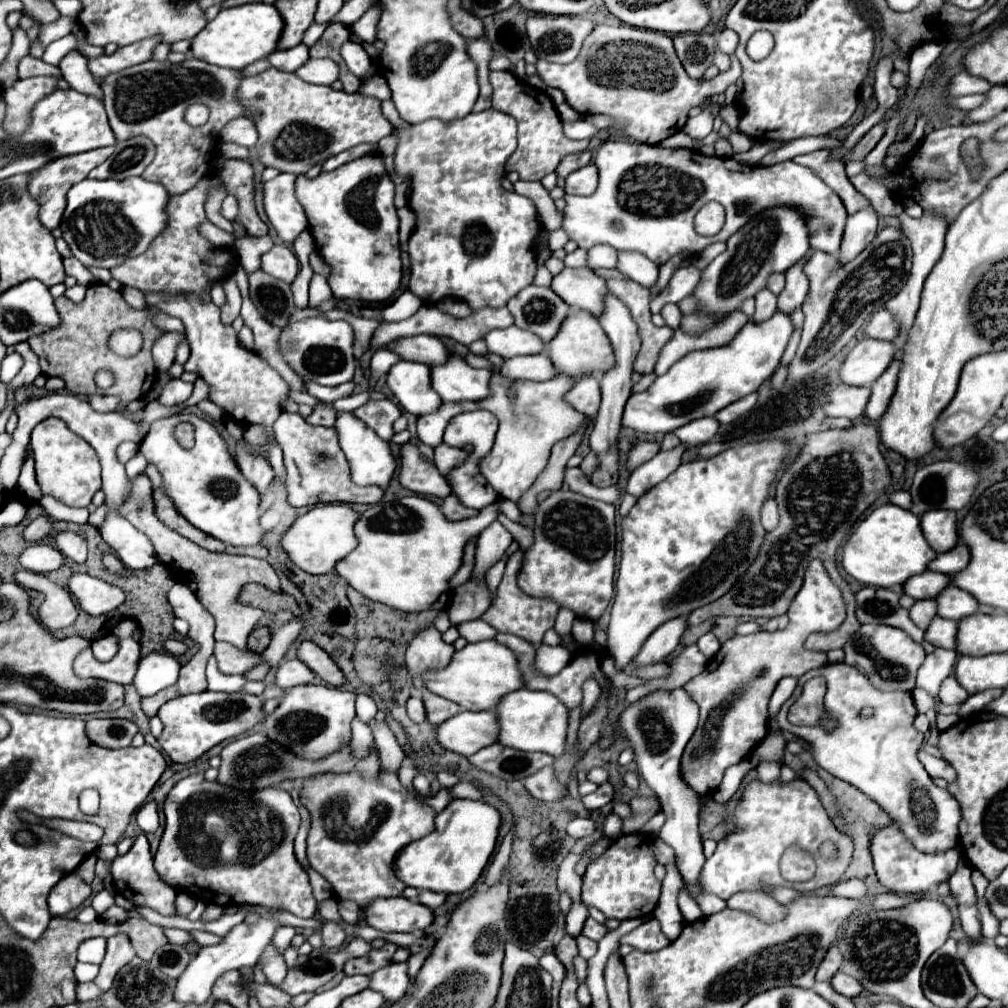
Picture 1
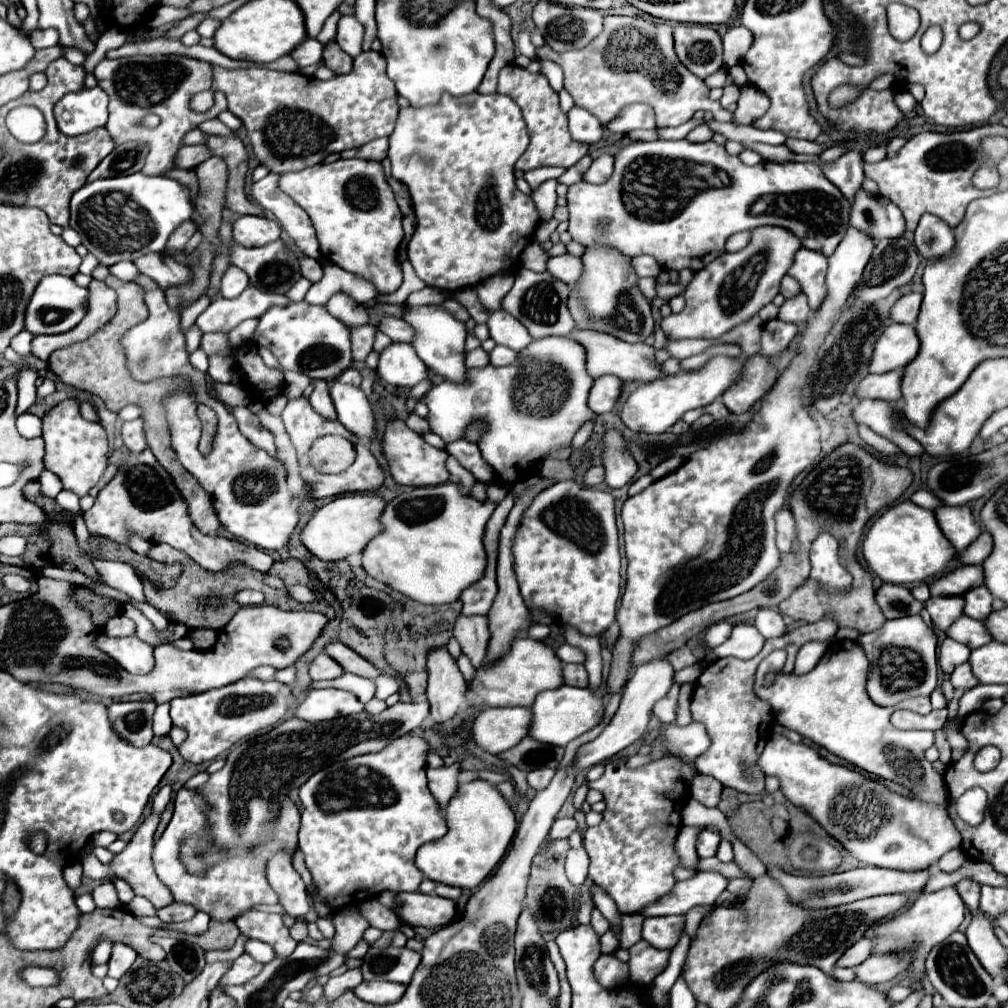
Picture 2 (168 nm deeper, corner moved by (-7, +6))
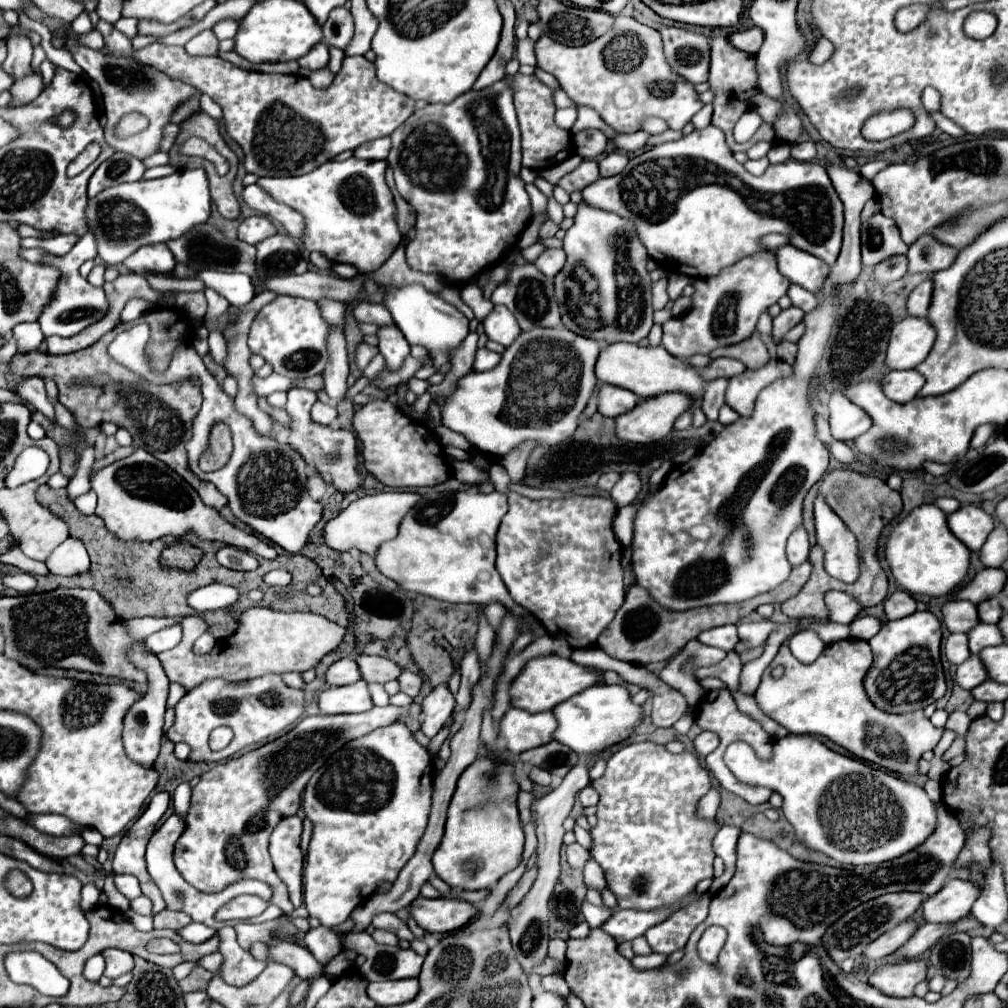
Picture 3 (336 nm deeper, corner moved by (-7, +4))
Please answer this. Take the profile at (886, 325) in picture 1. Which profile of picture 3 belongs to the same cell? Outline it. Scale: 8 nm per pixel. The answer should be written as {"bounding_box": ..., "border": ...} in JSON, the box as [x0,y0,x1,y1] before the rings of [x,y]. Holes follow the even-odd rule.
{"bounding_box":[907,279,933,317],"border":[[[931,279],[923,281],[919,287],[913,289],[913,293],[909,295],[909,301],[907,301],[909,315],[913,315],[913,317],[925,317],[927,315],[927,309],[931,305],[931,295],[933,295],[931,291],[933,291]]]}

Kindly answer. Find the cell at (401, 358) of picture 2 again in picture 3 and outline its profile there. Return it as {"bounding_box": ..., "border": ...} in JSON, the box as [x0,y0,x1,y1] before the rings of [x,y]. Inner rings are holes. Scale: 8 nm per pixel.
{"bounding_box":[377,325,409,371],"border":[[[397,325],[381,327],[377,337],[379,337],[379,353],[385,357],[387,367],[391,371],[397,371],[401,367],[403,359],[409,355],[407,339],[401,335]]]}

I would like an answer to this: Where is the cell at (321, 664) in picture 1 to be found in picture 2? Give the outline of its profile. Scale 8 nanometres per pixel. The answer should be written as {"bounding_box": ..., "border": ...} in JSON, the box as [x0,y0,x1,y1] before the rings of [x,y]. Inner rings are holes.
{"bounding_box":[325,641,379,679],"border":[[[335,641],[335,643],[329,643],[325,647],[325,653],[329,657],[335,657],[335,661],[349,673],[355,673],[355,675],[361,675],[361,677],[367,677],[367,679],[375,679],[379,677],[379,671],[369,663],[365,661],[361,655],[357,655],[355,651],[351,651],[347,645]]]}

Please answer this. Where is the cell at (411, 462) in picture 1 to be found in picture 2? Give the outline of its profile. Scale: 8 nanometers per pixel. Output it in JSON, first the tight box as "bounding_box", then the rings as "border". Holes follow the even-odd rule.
{"bounding_box":[383,417,449,487],"border":[[[399,417],[389,419],[389,425],[383,433],[383,451],[385,451],[385,457],[389,461],[389,471],[391,471],[393,479],[401,485],[411,485],[411,487],[441,485],[441,483],[447,483],[447,479],[449,479],[449,471],[445,469],[447,451],[431,447],[429,443],[425,443]]]}

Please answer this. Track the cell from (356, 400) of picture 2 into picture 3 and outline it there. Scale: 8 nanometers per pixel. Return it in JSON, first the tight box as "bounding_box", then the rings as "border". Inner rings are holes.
{"bounding_box":[323,325,349,403],"border":[[[331,325],[329,339],[329,363],[323,371],[325,379],[325,391],[333,403],[341,401],[347,391],[347,375],[349,375],[349,363],[347,363],[347,347],[345,347],[345,333]]]}

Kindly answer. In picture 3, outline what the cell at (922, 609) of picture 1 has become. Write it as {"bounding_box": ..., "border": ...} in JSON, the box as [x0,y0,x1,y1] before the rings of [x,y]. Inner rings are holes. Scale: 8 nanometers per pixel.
{"bounding_box":[943,601,977,633],"border":[[[949,601],[943,607],[943,621],[951,633],[969,633],[977,623],[977,605],[969,601]]]}

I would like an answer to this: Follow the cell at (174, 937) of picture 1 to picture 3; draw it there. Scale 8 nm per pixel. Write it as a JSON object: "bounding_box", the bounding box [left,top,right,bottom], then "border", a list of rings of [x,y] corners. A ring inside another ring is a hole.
{"bounding_box":[131,895,151,915],"border":[[[141,895],[141,897],[137,897],[137,899],[131,901],[131,909],[137,911],[137,913],[141,913],[141,915],[151,915],[151,901]]]}

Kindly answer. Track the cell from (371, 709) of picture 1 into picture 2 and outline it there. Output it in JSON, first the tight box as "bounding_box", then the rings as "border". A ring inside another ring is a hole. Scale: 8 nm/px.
{"bounding_box":[375,675,399,699],"border":[[[381,675],[375,679],[375,699],[387,699],[389,695],[393,695],[399,687],[399,681],[395,677],[389,675]]]}

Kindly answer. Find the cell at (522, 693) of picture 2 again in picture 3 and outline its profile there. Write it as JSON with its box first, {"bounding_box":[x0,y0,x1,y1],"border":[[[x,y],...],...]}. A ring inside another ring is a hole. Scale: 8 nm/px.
{"bounding_box":[511,655,599,713],"border":[[[557,655],[539,657],[527,663],[521,675],[511,683],[511,706],[525,709],[529,713],[543,713],[551,711],[557,703],[581,693],[583,689],[599,683],[599,673],[591,671],[583,665],[573,663],[571,659],[561,659]]]}

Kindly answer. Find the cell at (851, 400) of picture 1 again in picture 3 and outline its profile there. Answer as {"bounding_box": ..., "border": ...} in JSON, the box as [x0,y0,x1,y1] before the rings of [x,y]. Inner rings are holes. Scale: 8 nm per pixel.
{"bounding_box":[883,371,925,403],"border":[[[891,371],[883,377],[883,391],[891,401],[897,403],[909,403],[917,397],[921,387],[925,385],[925,377],[919,375],[919,371]]]}

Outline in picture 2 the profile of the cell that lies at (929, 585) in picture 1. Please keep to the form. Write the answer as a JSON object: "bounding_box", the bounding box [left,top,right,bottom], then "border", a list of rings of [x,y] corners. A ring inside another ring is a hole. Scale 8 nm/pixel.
{"bounding_box":[929,565,983,597],"border":[[[961,565],[955,571],[935,579],[929,583],[929,591],[933,597],[937,595],[963,595],[973,587],[983,585],[983,569],[981,565]]]}

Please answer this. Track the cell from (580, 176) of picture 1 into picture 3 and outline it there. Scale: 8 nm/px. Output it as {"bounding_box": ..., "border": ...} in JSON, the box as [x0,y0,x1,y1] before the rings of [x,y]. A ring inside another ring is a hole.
{"bounding_box":[599,153,629,177],"border":[[[609,153],[605,155],[601,161],[599,161],[599,171],[601,171],[601,177],[611,177],[611,175],[617,175],[625,169],[625,165],[629,163],[629,157],[625,153]]]}

